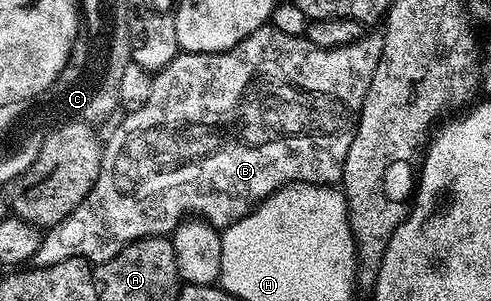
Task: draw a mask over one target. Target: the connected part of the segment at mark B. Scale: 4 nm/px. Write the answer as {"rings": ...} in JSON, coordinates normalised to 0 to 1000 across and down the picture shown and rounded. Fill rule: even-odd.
{"rings":[[[544,80],[534,86],[521,106],[513,106],[497,133],[489,133],[489,146],[475,153],[470,166],[458,166],[446,179],[422,179],[409,199],[397,203],[403,206],[395,219],[395,233],[387,233],[379,246],[379,276],[371,286],[371,219],[369,203],[356,199],[346,209],[344,219],[334,233],[320,236],[312,249],[312,286],[308,292],[308,312],[301,319],[295,359],[289,359],[271,382],[273,392],[273,432],[265,432],[263,402],[248,402],[240,422],[236,422],[228,442],[222,449],[222,465],[214,475],[212,508],[208,515],[208,568],[200,588],[200,608],[191,615],[189,654],[200,658],[200,671],[208,684],[216,684],[226,671],[232,688],[226,698],[175,698],[177,691],[161,691],[149,698],[134,728],[128,731],[118,751],[100,754],[98,771],[88,774],[86,807],[81,824],[73,837],[67,874],[77,884],[104,884],[106,877],[118,877],[128,864],[138,864],[147,857],[173,857],[179,870],[200,880],[220,867],[228,850],[236,850],[236,837],[244,837],[259,807],[273,804],[283,791],[303,791],[308,781],[344,781],[360,751],[363,741],[373,734],[381,718],[409,718],[420,728],[422,738],[442,741],[444,728],[444,658],[468,658],[468,671],[460,671],[452,684],[452,698],[460,711],[477,708],[477,718],[495,714],[509,708],[525,674],[538,668],[550,645],[560,645],[564,631],[574,618],[587,618],[601,605],[637,605],[642,618],[670,618],[674,611],[688,611],[697,601],[697,561],[701,558],[701,532],[709,518],[709,492],[717,492],[717,465],[725,452],[725,425],[729,422],[729,389],[733,372],[741,359],[741,319],[749,319],[749,279],[758,279],[758,252],[766,239],[766,213],[774,213],[778,196],[778,163],[782,159],[782,133],[778,130],[778,113],[766,106],[766,113],[754,113],[754,106],[739,110],[735,126],[723,130],[721,140],[701,146],[699,153],[684,153],[680,159],[652,159],[644,146],[635,146],[623,130],[621,120],[607,123],[603,116],[589,116],[585,106],[566,103],[558,83]]]}

